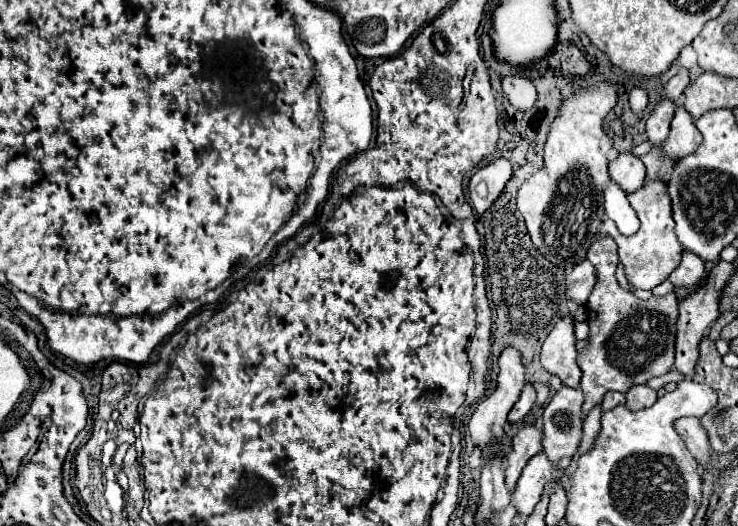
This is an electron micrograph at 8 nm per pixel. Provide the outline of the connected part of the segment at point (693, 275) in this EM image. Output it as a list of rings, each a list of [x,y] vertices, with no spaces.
[[[684,251],[684,257],[680,261],[680,265],[672,271],[672,275],[668,277],[668,281],[678,289],[698,289],[702,285],[702,279],[706,275],[706,267],[704,261],[696,255],[692,255],[690,251]]]

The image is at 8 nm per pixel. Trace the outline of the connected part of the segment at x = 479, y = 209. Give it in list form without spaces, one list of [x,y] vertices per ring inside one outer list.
[[[504,157],[492,159],[488,165],[478,169],[470,177],[468,191],[470,191],[470,201],[476,213],[482,215],[496,201],[496,197],[502,193],[510,177],[512,177],[512,165]]]

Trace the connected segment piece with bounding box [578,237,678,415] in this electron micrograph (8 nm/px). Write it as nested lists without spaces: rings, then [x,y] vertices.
[[[594,239],[588,249],[588,261],[598,271],[598,281],[590,299],[586,301],[588,325],[590,325],[590,347],[586,353],[578,355],[578,365],[582,369],[580,389],[586,397],[584,415],[602,403],[608,391],[626,393],[634,385],[644,385],[648,379],[666,375],[674,365],[674,335],[678,319],[678,301],[670,293],[666,297],[654,297],[640,301],[632,293],[620,289],[615,273],[619,263],[618,251],[614,239]]]

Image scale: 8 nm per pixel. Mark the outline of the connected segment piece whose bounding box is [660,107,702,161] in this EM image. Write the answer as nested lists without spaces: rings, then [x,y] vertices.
[[[678,107],[676,115],[672,119],[672,125],[670,125],[670,135],[664,141],[664,145],[660,147],[662,153],[670,161],[680,161],[682,157],[696,151],[696,147],[700,143],[702,143],[702,135],[696,129],[694,119],[688,115],[688,111],[684,107]]]

